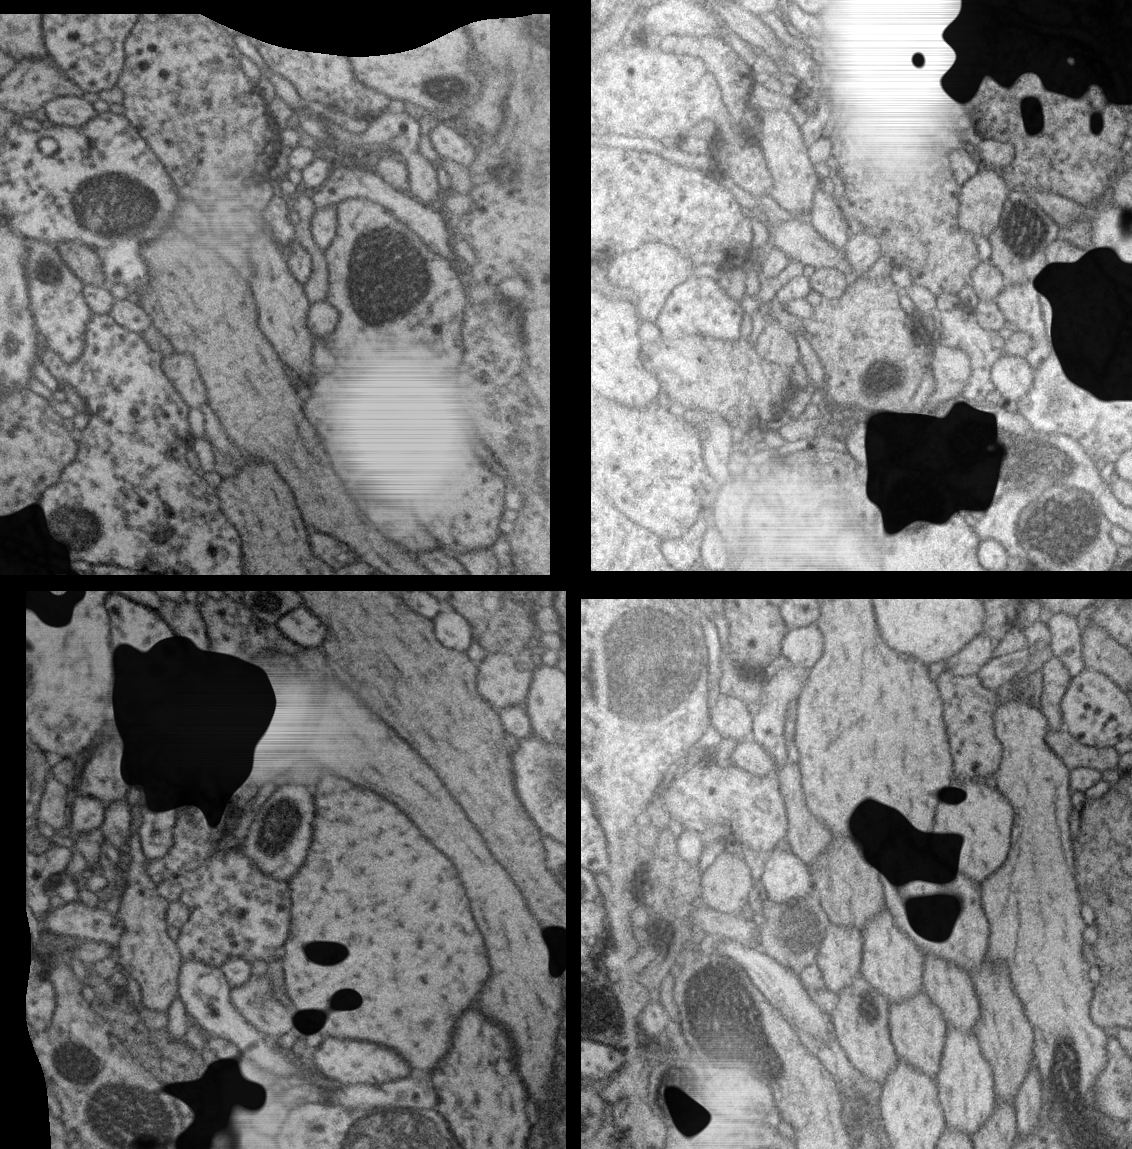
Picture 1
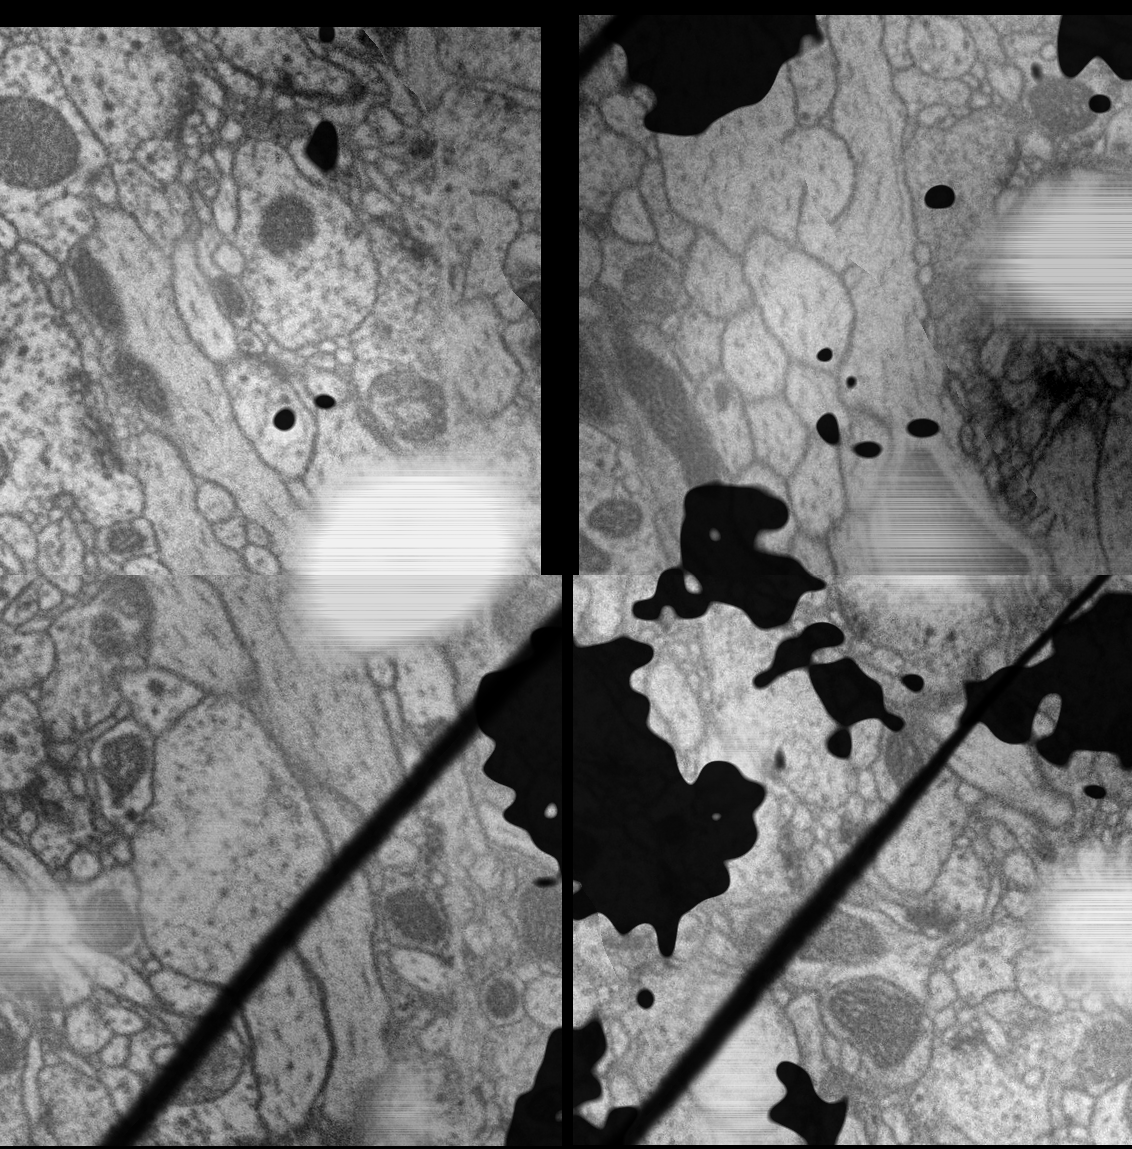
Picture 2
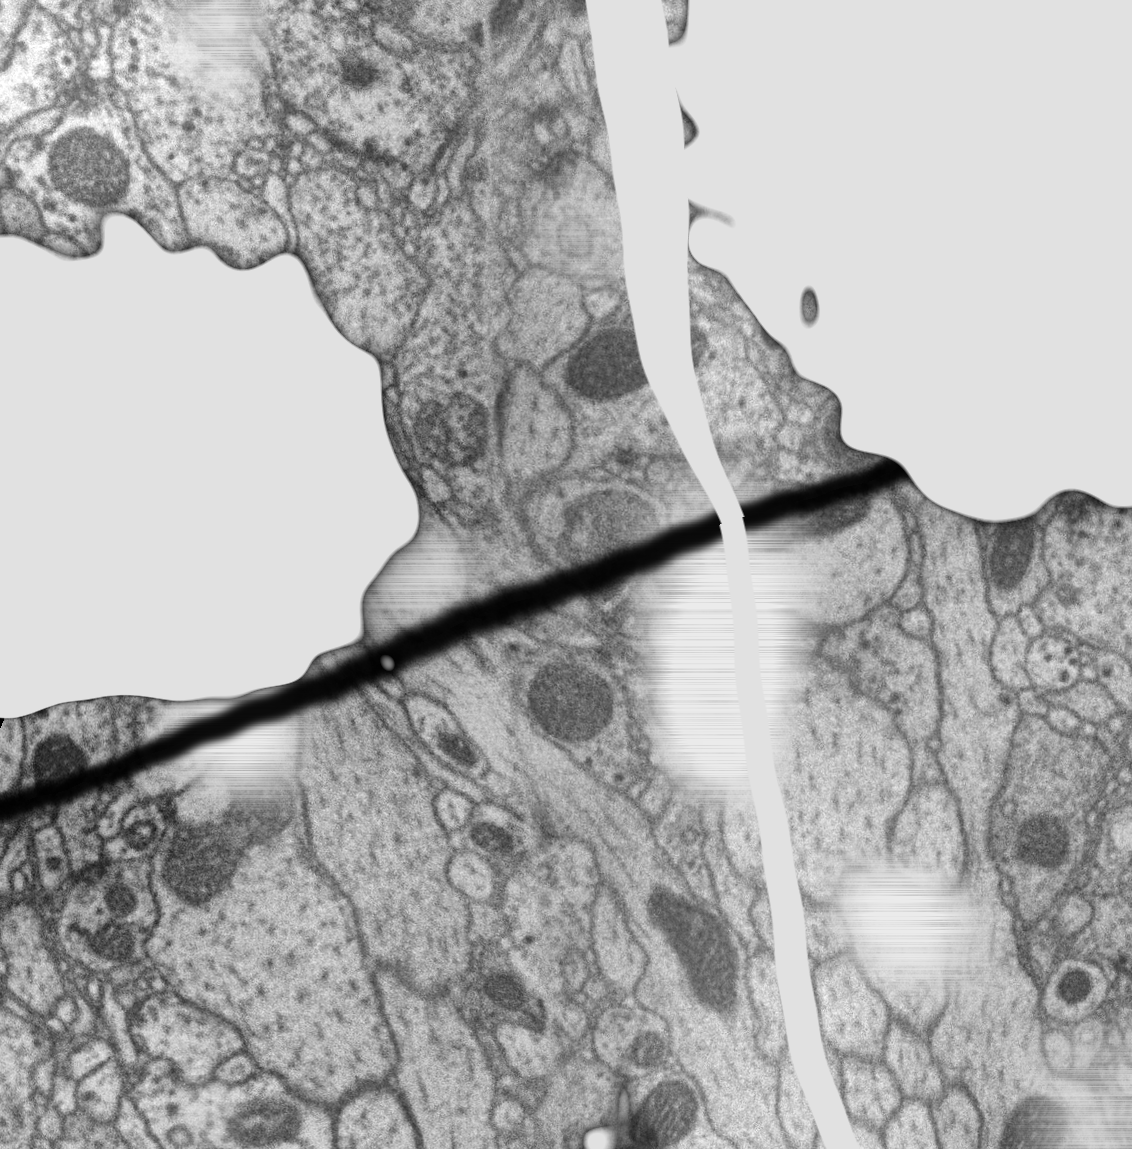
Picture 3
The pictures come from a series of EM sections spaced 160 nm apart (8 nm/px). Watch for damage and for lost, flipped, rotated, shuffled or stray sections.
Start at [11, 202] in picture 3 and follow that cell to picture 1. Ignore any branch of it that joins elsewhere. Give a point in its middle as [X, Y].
[81, 261]

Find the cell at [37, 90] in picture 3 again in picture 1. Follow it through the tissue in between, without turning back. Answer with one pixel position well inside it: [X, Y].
[72, 112]

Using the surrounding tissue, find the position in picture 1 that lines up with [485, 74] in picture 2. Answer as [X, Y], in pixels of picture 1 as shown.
[639, 134]

